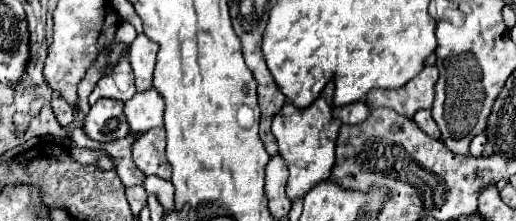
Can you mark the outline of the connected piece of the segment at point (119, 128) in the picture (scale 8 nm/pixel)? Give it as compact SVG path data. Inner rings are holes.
M104 97L96 101L84 119L84 131L90 139L100 143L128 135L128 119L124 117L124 103Z

